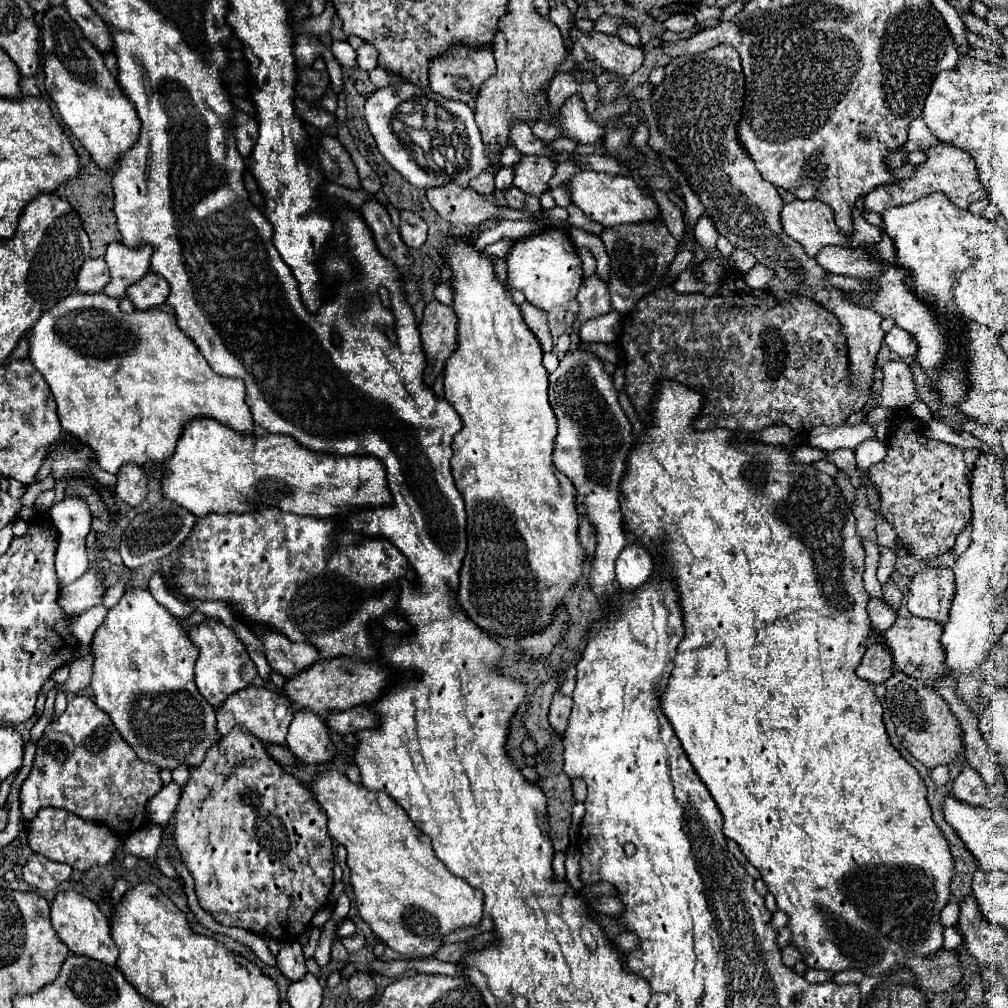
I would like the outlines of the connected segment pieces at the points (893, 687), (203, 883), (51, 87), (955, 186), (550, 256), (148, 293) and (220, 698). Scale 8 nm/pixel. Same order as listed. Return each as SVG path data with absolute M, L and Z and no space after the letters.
M896 672L886 682L886 704L892 714L892 722L896 724L896 734L908 752L920 760L926 768L936 768L940 764L954 766L958 764L958 754L962 748L962 728L956 716L950 710L950 704L942 700L932 688L926 688L918 680L906 676L904 672Z
M236 726L232 732L220 738L220 744L208 752L208 758L204 758L204 764L200 768L190 768L190 780L182 786L182 796L176 806L174 814L174 840L178 846L178 852L182 856L182 864L190 870L194 884L196 884L196 896L200 906L212 914L212 918L224 926L236 926L244 930L252 930L258 936L264 936L268 940L278 940L278 942L294 942L298 940L300 934L304 934L310 928L310 920L318 910L324 910L328 904L328 894L334 886L334 852L332 852L332 838L328 836L326 828L326 812L320 808L318 800L314 794L304 788L292 774L288 774L266 750L266 744L246 732L244 728Z
M52 6L42 22L42 56L46 92L54 100L64 124L102 170L112 170L120 156L136 144L140 136L140 118L132 102L122 94L118 80L104 66L104 54L84 38L80 26L64 8Z
M938 142L936 146L930 146L924 152L928 158L926 158L926 162L922 162L914 168L914 176L910 176L906 180L896 180L896 184L890 184L888 188L874 188L866 196L864 208L882 214L886 208L910 204L914 200L924 198L934 192L946 194L950 198L950 202L954 202L960 208L968 208L968 204L986 196L986 188L980 184L978 172L974 168L974 160L968 156L968 152L964 152L962 148L956 148L954 144L948 144L948 142Z
M546 228L540 234L532 234L516 240L516 246L506 258L508 264L508 286L520 290L530 304L540 310L550 310L554 306L566 304L576 298L576 292L584 280L582 262L576 254L568 232L558 228Z
M148 272L142 280L132 284L126 290L126 296L132 300L132 304L138 310L148 310L154 306L160 306L168 298L168 282L162 276L156 276L154 272Z
M208 618L206 624L192 626L190 638L200 650L200 656L196 662L198 692L208 700L208 704L212 704L218 710L230 694L246 688L256 678L256 666L250 660L246 646L234 636L234 632L230 628L222 626L216 618Z

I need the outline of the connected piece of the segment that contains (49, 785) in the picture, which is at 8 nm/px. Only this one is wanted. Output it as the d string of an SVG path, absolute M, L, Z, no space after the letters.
M76 696L38 740L34 768L20 790L20 810L24 822L30 822L44 806L62 808L108 826L120 838L128 838L148 824L146 804L162 786L160 768L140 762L92 698Z

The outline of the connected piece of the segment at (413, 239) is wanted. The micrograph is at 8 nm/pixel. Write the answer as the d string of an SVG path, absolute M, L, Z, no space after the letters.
M400 212L400 238L408 248L420 248L426 242L426 222L412 212Z

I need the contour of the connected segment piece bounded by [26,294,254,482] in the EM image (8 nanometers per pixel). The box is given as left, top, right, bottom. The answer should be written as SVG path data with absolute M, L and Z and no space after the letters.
M72 294L64 300L60 300L52 310L44 312L40 316L40 320L34 324L34 328L26 334L28 344L30 344L30 360L32 364L38 368L38 372L44 376L44 380L48 382L52 396L58 404L58 416L60 416L60 424L64 428L64 432L80 438L82 442L86 442L94 452L96 452L96 462L102 470L116 474L124 464L132 462L136 466L150 466L150 476L154 480L162 480L162 462L166 458L172 456L172 452L176 450L176 442L182 436L182 430L188 422L192 422L192 418L212 418L212 420L220 420L222 424L226 424L228 428L232 428L236 434L240 436L252 436L254 434L254 420L250 414L250 408L246 404L246 390L244 390L244 382L240 378L226 378L226 376L218 376L216 372L212 372L210 364L204 360L204 356L200 356L200 350L192 344L192 340L176 326L176 318L174 314L166 314L160 310L150 310L150 312L140 312L140 320L138 314L132 314L132 322L124 320L124 314L120 312L120 300L118 298L110 298L106 294Z

